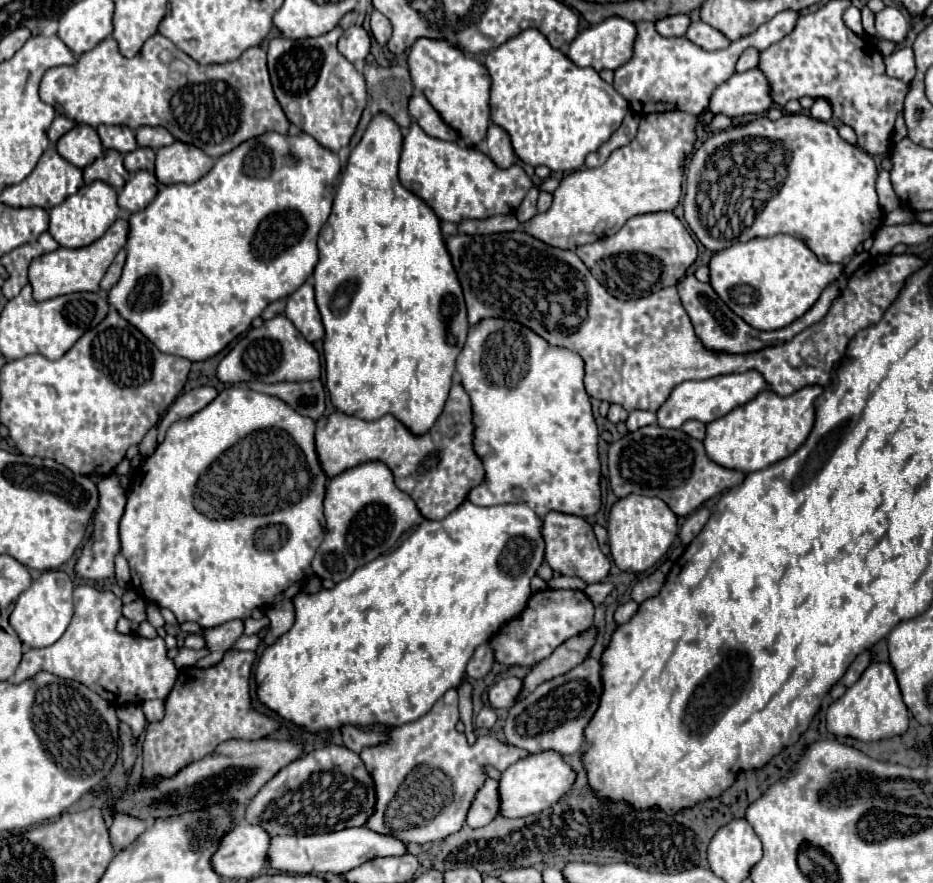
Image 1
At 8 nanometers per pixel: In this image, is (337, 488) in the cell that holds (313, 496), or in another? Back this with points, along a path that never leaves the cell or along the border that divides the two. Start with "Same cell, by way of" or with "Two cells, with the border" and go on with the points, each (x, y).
Two cells, with the border (311, 574), (313, 558), (319, 546), (323, 543), (326, 534), (324, 499), (330, 477)

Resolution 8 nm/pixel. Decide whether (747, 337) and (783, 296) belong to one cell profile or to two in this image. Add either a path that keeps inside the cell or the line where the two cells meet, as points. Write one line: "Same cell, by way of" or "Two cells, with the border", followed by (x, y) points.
Two cells, with the border (733, 312), (743, 318), (749, 326), (764, 331), (785, 328), (785, 326), (792, 324), (797, 318), (801, 318), (806, 312)

